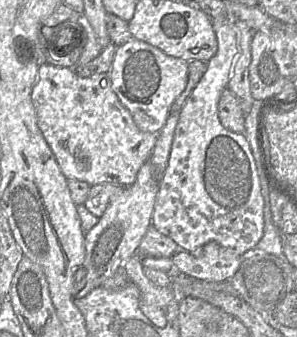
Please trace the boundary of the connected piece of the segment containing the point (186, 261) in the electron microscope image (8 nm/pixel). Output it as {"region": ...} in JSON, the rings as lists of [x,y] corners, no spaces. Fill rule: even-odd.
{"region":[[[214,241],[208,242],[196,252],[179,250],[170,258],[175,270],[212,282],[229,280],[241,262],[241,255]]]}

